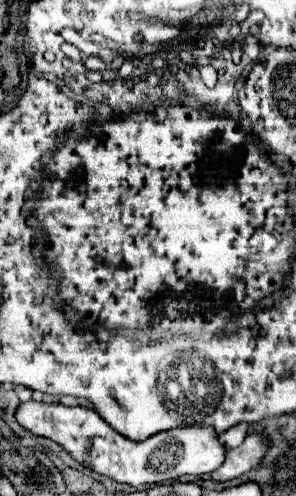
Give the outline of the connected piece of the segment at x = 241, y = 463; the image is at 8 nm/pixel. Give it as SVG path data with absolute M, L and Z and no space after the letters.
M248 434L244 438L244 442L238 448L228 450L224 464L210 474L212 480L232 480L242 476L244 472L256 468L256 464L260 464L264 452L268 452L268 436L264 434Z

